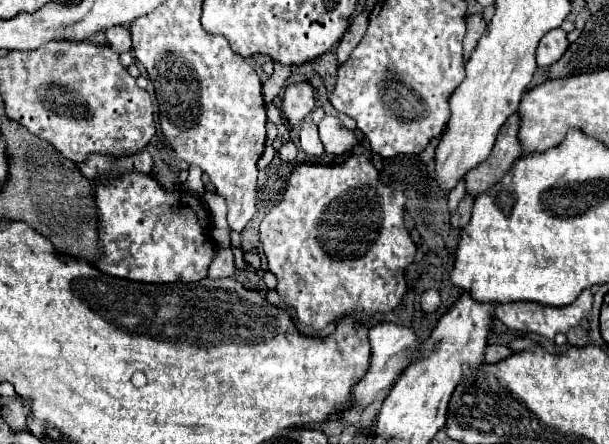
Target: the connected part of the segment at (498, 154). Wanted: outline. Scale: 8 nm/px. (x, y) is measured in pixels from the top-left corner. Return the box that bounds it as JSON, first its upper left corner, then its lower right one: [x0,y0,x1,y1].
[466,113,522,199]

